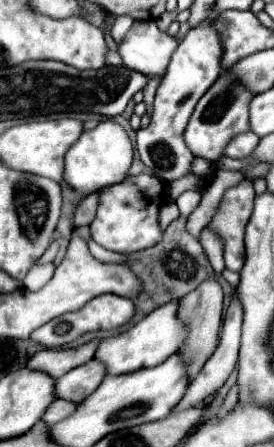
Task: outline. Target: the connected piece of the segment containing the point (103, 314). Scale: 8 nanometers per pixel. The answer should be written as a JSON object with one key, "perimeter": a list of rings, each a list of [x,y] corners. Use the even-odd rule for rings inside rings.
{"perimeter":[[[98,295],[92,301],[88,301],[82,309],[72,311],[72,313],[64,313],[52,321],[48,321],[46,325],[42,325],[40,329],[36,329],[32,333],[32,339],[42,343],[44,347],[68,347],[74,339],[78,339],[84,333],[96,333],[96,331],[110,331],[110,329],[118,329],[122,325],[126,325],[132,317],[134,317],[134,301],[126,299],[126,297],[118,297],[118,295]]]}

